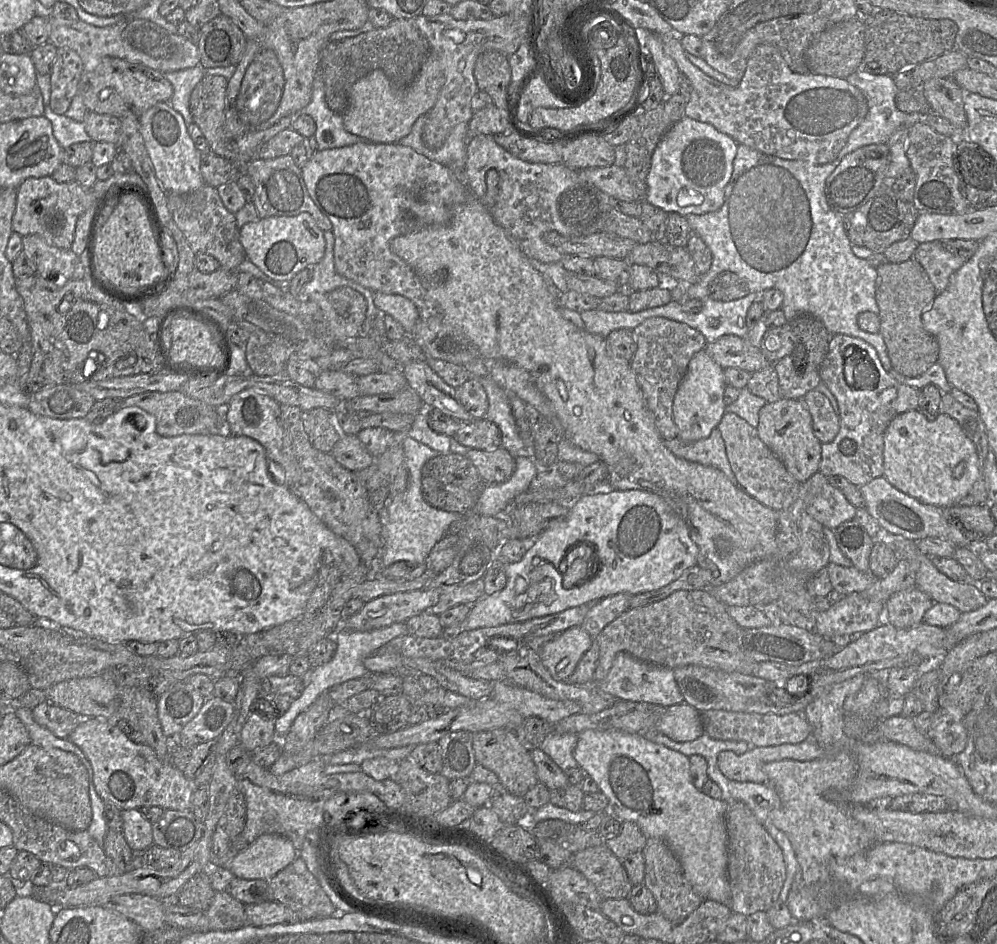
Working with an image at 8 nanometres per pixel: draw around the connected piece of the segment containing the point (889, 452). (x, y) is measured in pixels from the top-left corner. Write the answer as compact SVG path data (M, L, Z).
M919 409L901 413L889 422L884 432L883 468L891 485L924 504L941 508L958 505L981 475L976 447L959 423L945 413L928 420Z

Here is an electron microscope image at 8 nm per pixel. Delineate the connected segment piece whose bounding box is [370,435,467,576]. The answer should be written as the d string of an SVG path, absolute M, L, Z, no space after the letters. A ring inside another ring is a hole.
M403 435L403 450L409 475L407 487L393 498L387 497L384 507L380 510L384 545L378 561L373 563L373 567L370 567L370 576L381 576L380 572L383 568L396 562L424 563L433 546L450 531L451 524L467 515L467 513L436 509L426 503L422 497L422 466L439 453L407 435Z

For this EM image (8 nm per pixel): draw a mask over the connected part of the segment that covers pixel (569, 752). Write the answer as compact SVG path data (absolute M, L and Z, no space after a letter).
M551 727L551 730L538 747L565 771L569 768L579 767L573 756L576 743L576 734L559 734Z

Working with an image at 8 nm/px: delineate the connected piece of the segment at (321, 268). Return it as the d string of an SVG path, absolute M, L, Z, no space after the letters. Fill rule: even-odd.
M332 231L323 233L326 247L323 258L312 267L312 279L306 283L296 297L298 300L311 300L314 294L323 294L340 287L350 287L361 293L367 302L366 319L371 319L379 312L374 303L374 293L368 288L339 275L335 270L334 243Z

